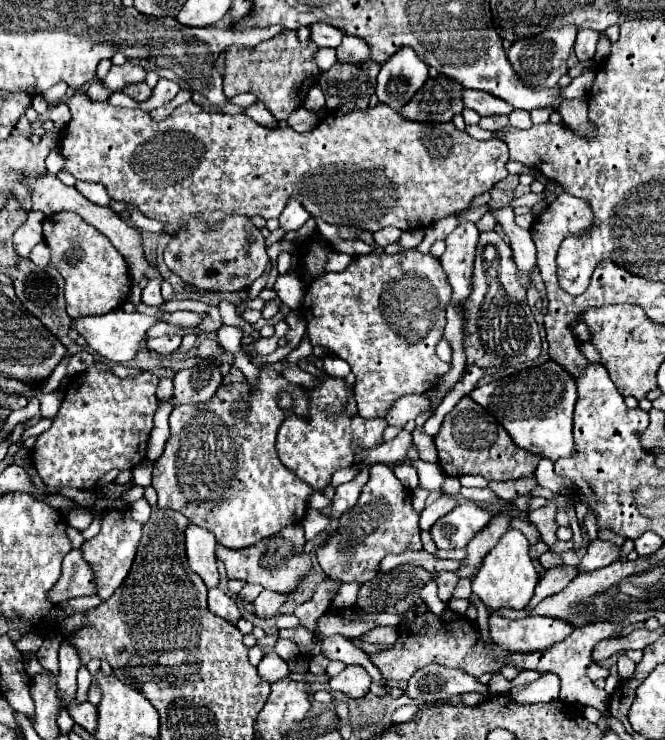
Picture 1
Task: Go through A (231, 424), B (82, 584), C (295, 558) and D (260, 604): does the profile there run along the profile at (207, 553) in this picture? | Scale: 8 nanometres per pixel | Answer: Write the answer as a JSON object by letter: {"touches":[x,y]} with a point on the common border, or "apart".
{"A":{"touches":[206,529]},"B":"apart","C":{"touches":[215,552]},"D":"apart"}

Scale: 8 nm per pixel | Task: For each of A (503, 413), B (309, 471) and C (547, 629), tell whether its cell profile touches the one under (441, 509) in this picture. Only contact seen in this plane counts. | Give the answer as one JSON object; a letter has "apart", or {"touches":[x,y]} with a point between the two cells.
{"A":"apart","B":"apart","C":"apart"}

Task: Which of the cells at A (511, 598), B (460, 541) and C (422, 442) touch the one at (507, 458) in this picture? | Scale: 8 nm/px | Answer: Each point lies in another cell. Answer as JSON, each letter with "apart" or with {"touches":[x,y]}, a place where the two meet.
{"A":"apart","B":"apart","C":{"touches":[436,449]}}

